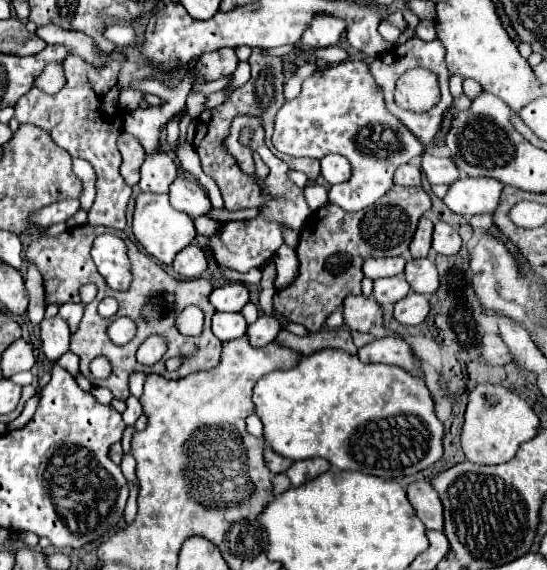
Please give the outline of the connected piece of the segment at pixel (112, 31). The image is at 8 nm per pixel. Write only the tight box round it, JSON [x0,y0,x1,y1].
[105,24,137,48]

